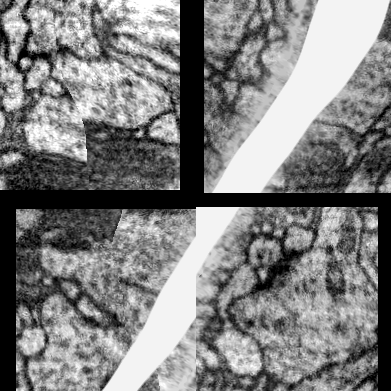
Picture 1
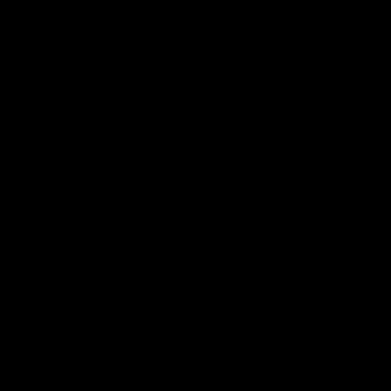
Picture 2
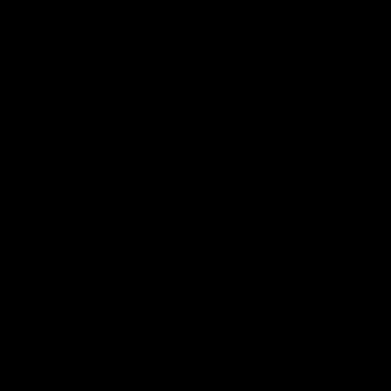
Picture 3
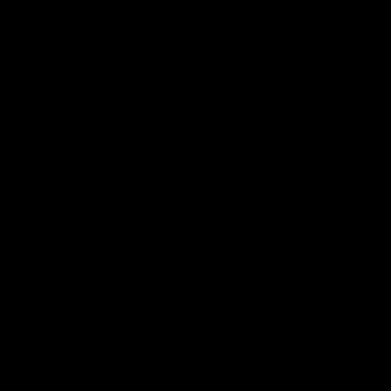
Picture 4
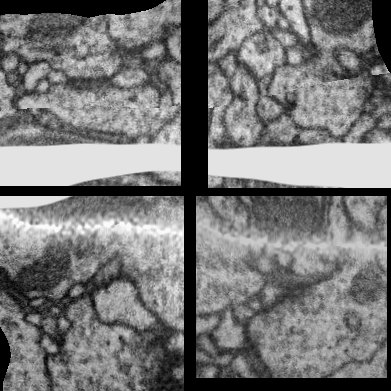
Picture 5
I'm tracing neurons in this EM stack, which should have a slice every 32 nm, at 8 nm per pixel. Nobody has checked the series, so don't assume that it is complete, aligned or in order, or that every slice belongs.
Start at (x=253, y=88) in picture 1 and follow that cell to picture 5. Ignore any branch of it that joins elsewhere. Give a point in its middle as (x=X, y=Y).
(x=268, y=110)

